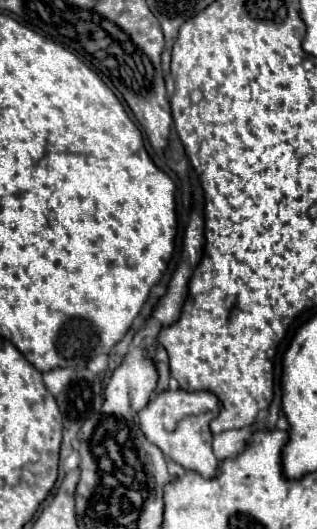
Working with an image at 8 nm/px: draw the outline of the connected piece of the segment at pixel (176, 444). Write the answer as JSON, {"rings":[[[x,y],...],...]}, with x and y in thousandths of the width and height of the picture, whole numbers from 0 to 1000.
{"rings":[[[508,739],[438,781],[438,803],[464,834],[495,841],[527,868],[558,871],[584,887],[621,890],[647,905],[685,898],[691,871],[672,860],[659,796],[691,784],[691,754],[659,739]]]}

